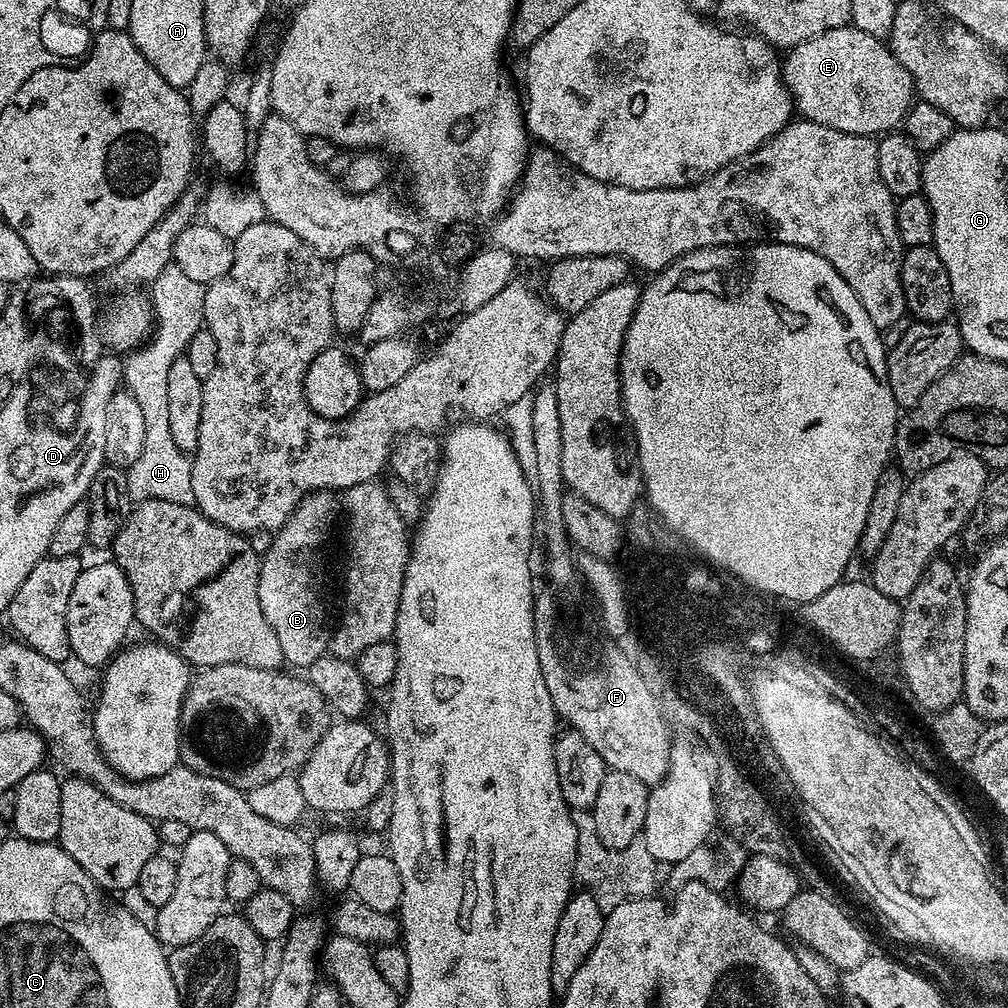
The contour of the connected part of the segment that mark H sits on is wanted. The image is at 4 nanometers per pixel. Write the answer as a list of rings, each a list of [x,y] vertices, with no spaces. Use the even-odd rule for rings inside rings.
[[[170,263],[150,285],[150,301],[154,327],[150,339],[124,360],[123,387],[138,402],[146,422],[146,438],[138,462],[128,469],[128,493],[133,501],[165,500],[179,504],[192,504],[194,490],[190,486],[191,459],[174,444],[169,429],[169,407],[166,406],[166,376],[170,366],[184,355],[190,338],[204,327],[205,285],[186,278],[176,263]]]

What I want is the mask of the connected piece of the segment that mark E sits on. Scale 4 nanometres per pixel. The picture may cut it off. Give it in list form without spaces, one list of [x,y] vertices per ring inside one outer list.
[[[851,26],[831,28],[787,49],[782,60],[782,75],[788,93],[792,95],[792,107],[803,119],[830,126],[830,130],[842,130],[855,136],[876,138],[899,129],[904,123],[908,109],[914,103],[912,76],[906,70],[906,66],[898,62],[891,47],[884,40],[876,40],[870,34]]]

